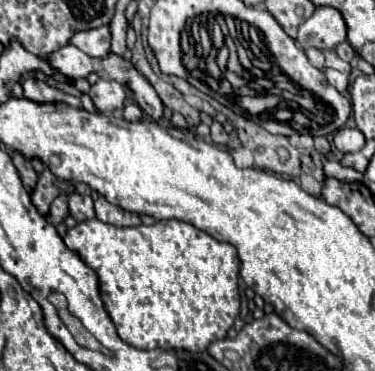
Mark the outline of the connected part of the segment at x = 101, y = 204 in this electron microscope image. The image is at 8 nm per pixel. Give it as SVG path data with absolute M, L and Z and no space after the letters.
M101 195L95 199L95 213L97 213L99 221L109 223L109 225L117 225L117 227L129 227L129 225L139 225L141 223L137 213L131 213L131 211L125 211L121 207L117 207L117 205L111 205Z

